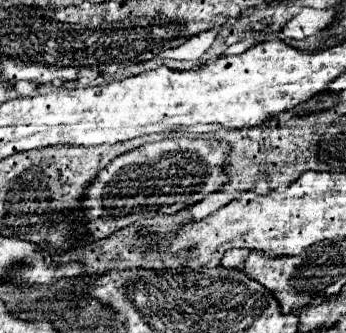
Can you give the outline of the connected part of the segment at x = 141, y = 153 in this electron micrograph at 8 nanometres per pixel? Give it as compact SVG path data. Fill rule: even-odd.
M167 139L141 145L125 155L115 157L109 167L95 177L85 193L81 209L135 209L171 203L193 205L199 201L199 195L209 195L227 181L223 173L223 163L227 157L225 153L227 145L215 139Z

